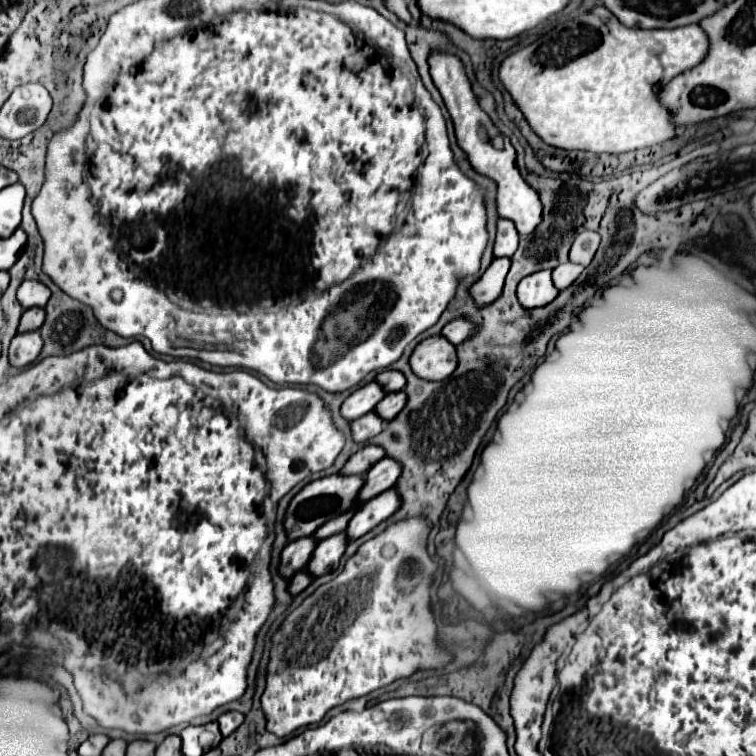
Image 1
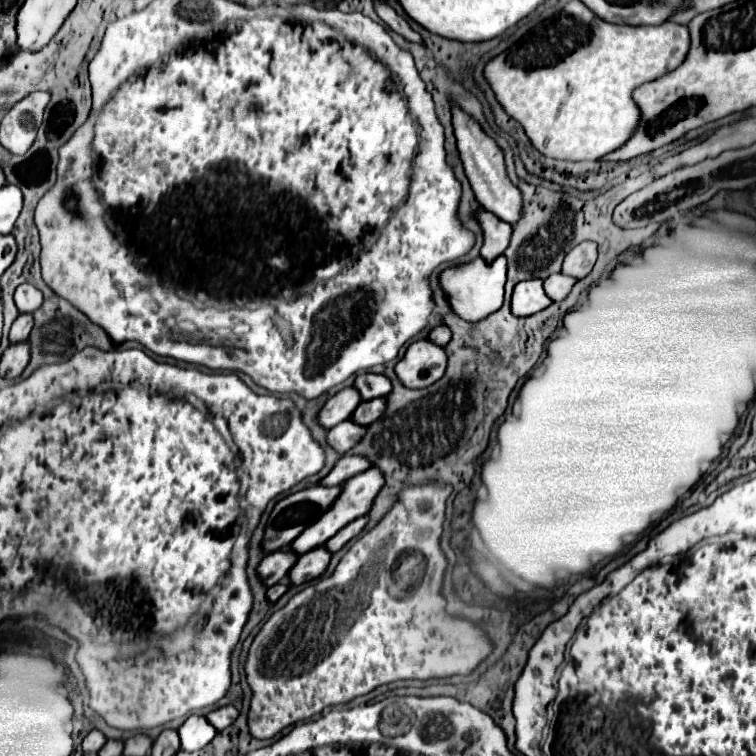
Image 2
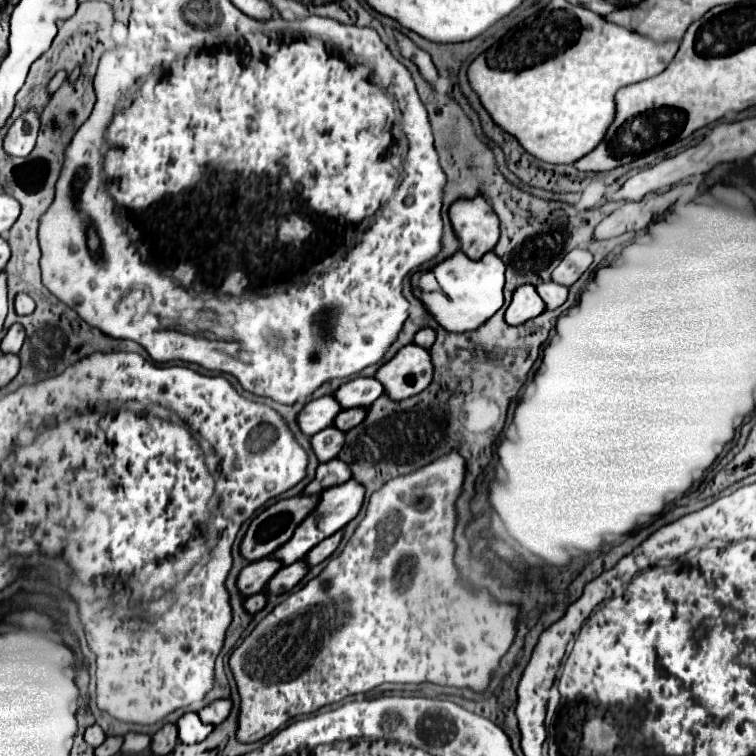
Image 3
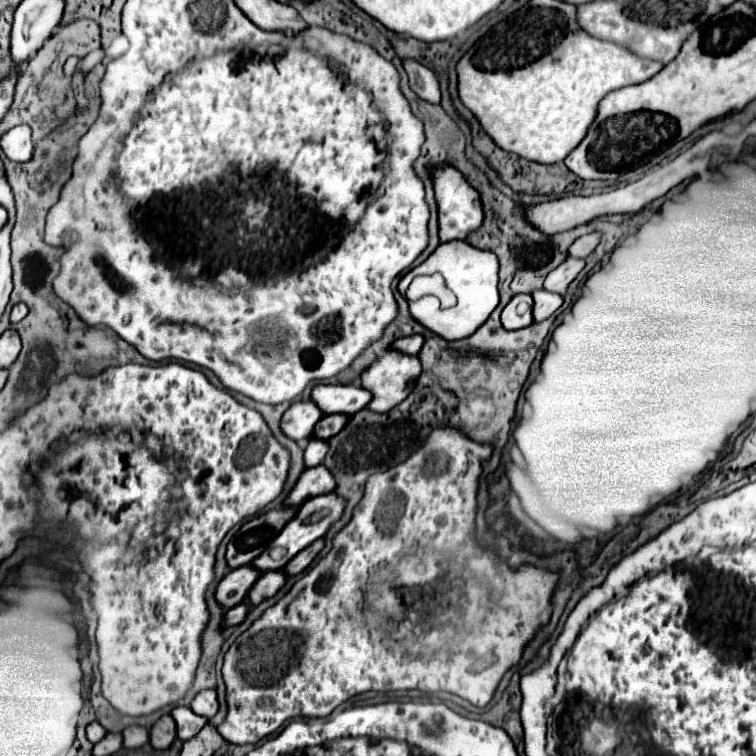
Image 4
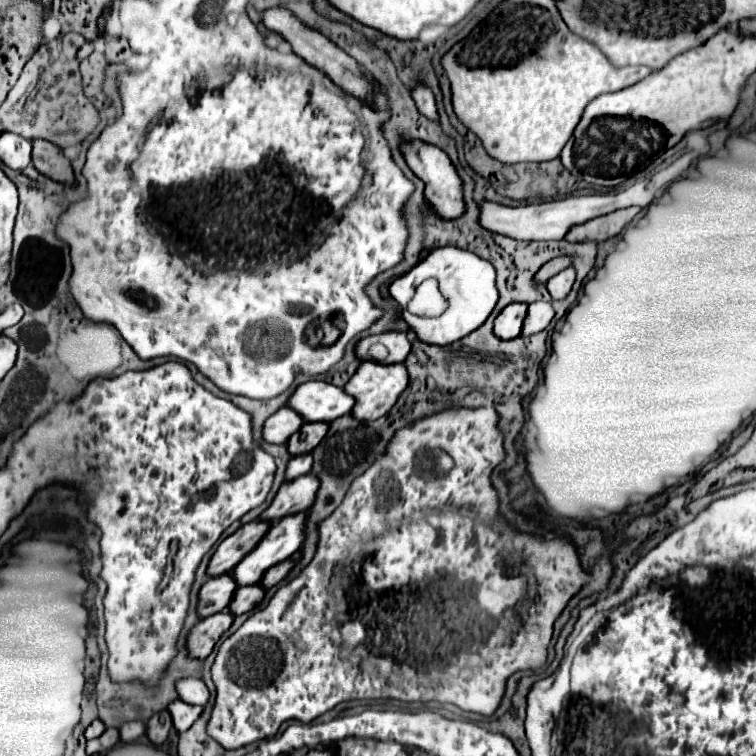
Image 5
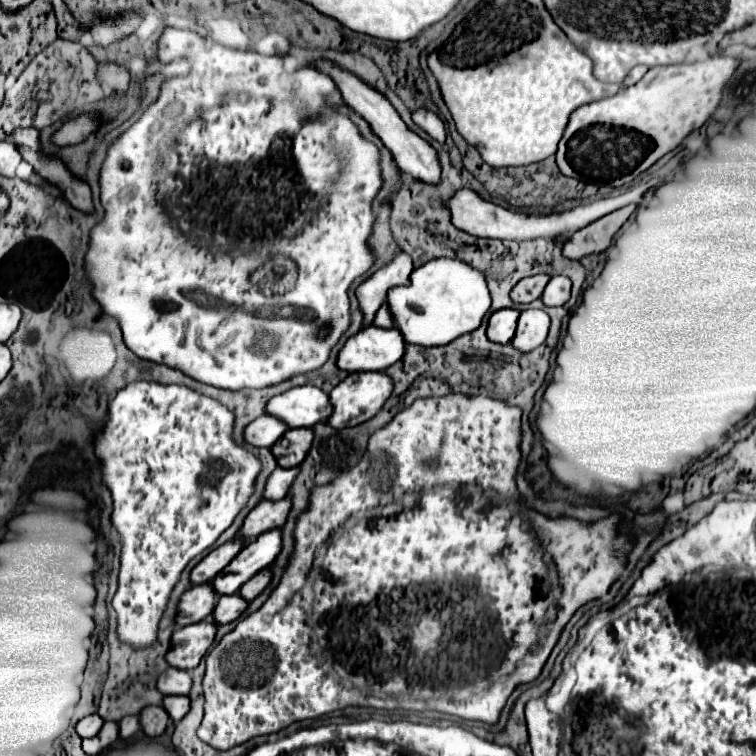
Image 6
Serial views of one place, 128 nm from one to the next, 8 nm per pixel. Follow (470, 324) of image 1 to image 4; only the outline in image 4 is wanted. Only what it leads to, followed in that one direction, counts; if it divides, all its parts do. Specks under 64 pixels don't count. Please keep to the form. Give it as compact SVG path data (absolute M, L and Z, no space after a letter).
M416 334L416 336L406 336L406 338L400 338L392 344L392 348L400 350L400 352L406 352L406 354L418 354L424 346L424 336Z

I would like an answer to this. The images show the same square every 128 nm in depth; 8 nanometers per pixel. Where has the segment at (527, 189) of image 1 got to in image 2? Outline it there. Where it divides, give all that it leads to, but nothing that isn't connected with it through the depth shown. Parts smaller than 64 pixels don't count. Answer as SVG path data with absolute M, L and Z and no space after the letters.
M460 106L452 108L452 124L454 124L456 146L458 146L460 158L464 162L466 176L468 176L468 180L472 184L474 194L476 194L476 200L482 204L484 210L494 212L496 216L500 216L500 220L504 220L504 222L508 222L512 226L518 224L518 220L524 214L524 200L522 200L522 192L518 190L518 186L514 186L510 182L510 178L508 178L502 148L496 144L494 138L490 138L482 130L478 120L474 116L470 116L468 112L464 112Z

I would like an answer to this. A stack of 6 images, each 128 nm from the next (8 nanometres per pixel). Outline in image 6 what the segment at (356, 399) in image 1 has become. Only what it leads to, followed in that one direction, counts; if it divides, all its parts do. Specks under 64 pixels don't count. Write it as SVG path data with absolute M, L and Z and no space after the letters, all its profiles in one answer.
M264 414L264 416L256 418L252 424L248 424L248 428L244 430L244 438L246 438L246 442L252 444L252 446L272 448L272 446L276 444L276 440L278 440L286 430L288 430L288 426L286 426L280 418L276 418L276 416L272 416L272 414L270 414L270 416Z

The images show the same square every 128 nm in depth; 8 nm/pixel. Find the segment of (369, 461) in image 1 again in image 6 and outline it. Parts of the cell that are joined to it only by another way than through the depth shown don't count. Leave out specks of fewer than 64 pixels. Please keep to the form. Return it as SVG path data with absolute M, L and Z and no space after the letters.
M286 496L282 500L262 500L244 520L242 526L242 538L246 540L254 540L258 538L262 532L284 526L288 520L292 508L292 500Z

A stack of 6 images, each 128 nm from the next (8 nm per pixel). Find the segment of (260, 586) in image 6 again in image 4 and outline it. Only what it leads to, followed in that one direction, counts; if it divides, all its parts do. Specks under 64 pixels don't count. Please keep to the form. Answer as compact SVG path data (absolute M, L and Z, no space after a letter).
M322 538L316 540L316 542L312 542L308 548L304 548L304 552L300 552L298 556L292 558L292 564L288 564L288 568L284 568L284 572L290 574L290 576L300 574L300 572L306 570L306 568L310 566L310 562L322 552L322 548L324 548L324 540L322 540Z

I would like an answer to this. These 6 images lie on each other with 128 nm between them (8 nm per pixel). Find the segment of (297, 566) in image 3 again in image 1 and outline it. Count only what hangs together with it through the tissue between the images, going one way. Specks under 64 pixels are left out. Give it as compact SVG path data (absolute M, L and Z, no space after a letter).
M344 530L334 536L328 536L326 540L320 540L320 544L316 546L316 552L312 554L312 560L308 562L308 572L312 576L324 576L328 572L334 572L348 544L350 544L350 538Z

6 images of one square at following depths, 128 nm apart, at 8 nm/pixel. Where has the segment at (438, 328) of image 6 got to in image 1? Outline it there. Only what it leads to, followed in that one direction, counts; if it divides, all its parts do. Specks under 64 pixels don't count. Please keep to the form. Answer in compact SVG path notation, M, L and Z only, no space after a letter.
M494 258L492 260L488 270L482 274L482 278L470 288L470 292L478 304L488 304L488 300L494 300L496 296L500 296L508 268L510 268L508 258Z

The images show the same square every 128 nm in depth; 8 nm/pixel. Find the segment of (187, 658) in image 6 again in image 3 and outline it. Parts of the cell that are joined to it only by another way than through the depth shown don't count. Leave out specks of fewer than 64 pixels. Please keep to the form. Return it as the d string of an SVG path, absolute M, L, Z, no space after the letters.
M260 592L260 594L254 594L254 596L250 596L248 600L246 600L246 610L250 612L250 614L256 614L258 610L262 610L264 606L266 606L266 600L268 600L268 596L264 594L264 592Z

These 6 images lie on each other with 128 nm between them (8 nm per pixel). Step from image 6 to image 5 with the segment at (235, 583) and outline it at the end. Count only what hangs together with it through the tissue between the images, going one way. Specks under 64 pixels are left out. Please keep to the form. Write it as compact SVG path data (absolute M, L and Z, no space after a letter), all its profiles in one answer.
M308 510L284 516L282 520L274 522L254 552L232 570L238 586L258 584L268 568L290 558L306 540L306 520Z

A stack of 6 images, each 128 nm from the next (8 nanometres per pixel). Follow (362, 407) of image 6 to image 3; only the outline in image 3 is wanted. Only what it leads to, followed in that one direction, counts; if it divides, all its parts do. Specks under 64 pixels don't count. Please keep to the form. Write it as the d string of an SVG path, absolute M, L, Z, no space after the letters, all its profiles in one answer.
M408 344L390 362L386 362L374 378L384 384L386 394L394 400L404 400L430 386L434 376L430 350Z

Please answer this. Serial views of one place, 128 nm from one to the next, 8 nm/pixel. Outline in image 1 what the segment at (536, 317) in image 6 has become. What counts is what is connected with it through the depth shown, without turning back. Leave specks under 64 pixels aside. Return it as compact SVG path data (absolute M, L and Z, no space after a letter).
M566 262L566 264L560 264L560 266L554 268L552 280L554 280L558 290L564 290L564 288L568 288L582 274L582 270L584 270L584 266L574 264L574 262Z

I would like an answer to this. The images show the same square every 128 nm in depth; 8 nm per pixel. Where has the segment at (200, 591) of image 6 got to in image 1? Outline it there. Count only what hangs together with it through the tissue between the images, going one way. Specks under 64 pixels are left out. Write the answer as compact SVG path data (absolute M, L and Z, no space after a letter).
M314 536L300 538L290 542L282 550L282 560L280 560L280 574L286 578L292 578L296 572L304 570L314 554L314 548L318 546L318 540Z

